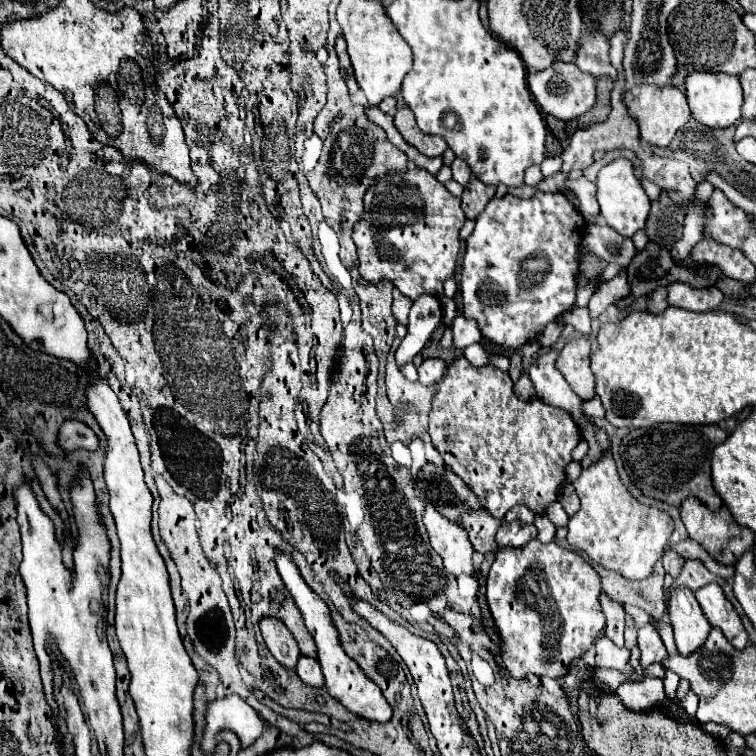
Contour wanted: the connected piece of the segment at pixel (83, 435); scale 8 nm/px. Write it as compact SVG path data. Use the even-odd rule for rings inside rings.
M68 420L68 422L64 422L58 440L60 440L60 444L62 444L64 450L84 448L84 450L96 452L100 448L100 438L94 434L94 430L90 426L86 426L80 420Z

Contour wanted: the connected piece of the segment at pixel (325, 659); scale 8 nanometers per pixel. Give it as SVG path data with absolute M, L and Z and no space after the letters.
M276 550L276 566L278 566L278 572L288 588L288 592L292 594L298 610L302 612L302 618L304 618L304 624L308 628L308 632L312 634L314 642L316 642L316 648L318 648L318 662L322 666L322 674L326 678L326 690L332 698L336 698L338 702L342 702L350 712L366 718L366 720L374 720L374 722L388 722L388 718L392 716L392 708L390 704L386 702L386 698L382 696L382 690L362 672L362 668L352 662L352 658L344 652L342 644L340 644L340 636L338 636L338 630L332 622L332 616L330 616L330 608L328 604L316 594L312 592L312 588L304 582L292 554L288 552L282 552L282 550Z

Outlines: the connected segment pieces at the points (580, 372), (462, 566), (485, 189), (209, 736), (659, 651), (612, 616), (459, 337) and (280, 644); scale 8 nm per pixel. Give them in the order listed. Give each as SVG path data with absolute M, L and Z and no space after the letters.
M577 338L565 344L556 360L556 368L564 374L570 388L582 398L590 400L596 396L596 380L590 368L591 342Z
M426 506L424 524L426 524L432 548L444 560L444 568L454 576L472 574L474 572L474 548L466 530L460 524L436 512L434 506Z
M472 176L462 194L462 208L466 218L476 218L486 208L486 204L494 198L494 194L496 194L494 186L486 186L476 176Z
M240 696L216 698L210 702L206 714L206 730L202 742L214 742L222 730L232 730L240 740L240 748L248 748L254 744L256 734L262 732L262 722L264 720L260 714Z
M646 624L638 630L638 648L642 652L642 666L662 662L666 658L666 646L652 624Z
M604 594L600 598L600 604L602 604L604 616L606 616L606 636L618 648L624 648L624 638L622 638L622 632L624 632L624 610L622 610L622 606L618 602L608 600Z
M464 314L456 316L452 330L454 330L454 348L466 348L466 346L482 340L482 330L476 324L476 320L466 318Z
M264 616L260 620L260 632L262 632L262 638L264 638L268 650L272 652L272 656L282 666L294 670L296 662L298 662L298 656L300 656L300 650L298 650L298 644L296 644L294 636L286 628L286 624L272 618L272 616Z

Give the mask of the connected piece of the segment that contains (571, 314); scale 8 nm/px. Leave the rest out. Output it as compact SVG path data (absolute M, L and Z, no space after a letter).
M574 306L568 312L564 313L565 324L572 325L576 330L588 334L591 331L591 317L587 307L580 308Z

